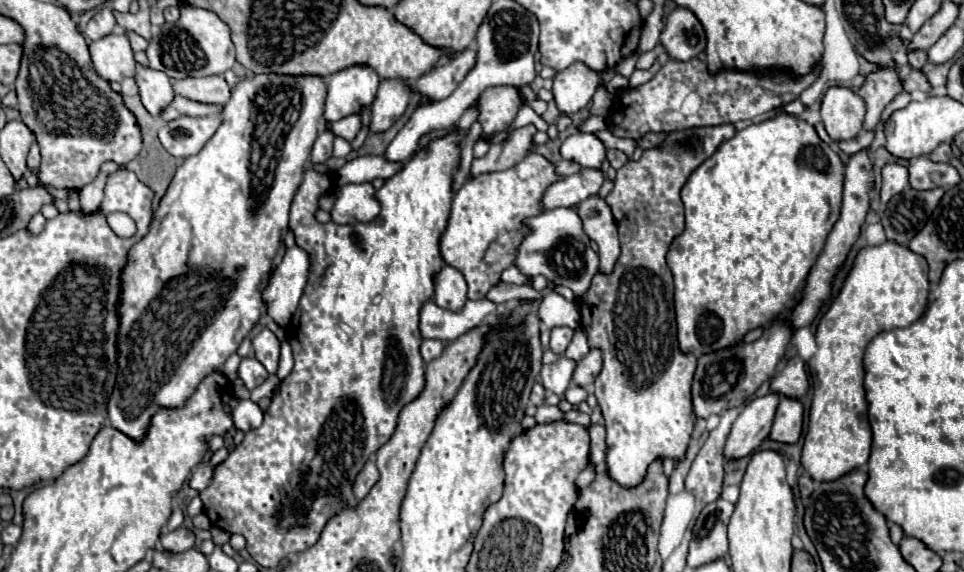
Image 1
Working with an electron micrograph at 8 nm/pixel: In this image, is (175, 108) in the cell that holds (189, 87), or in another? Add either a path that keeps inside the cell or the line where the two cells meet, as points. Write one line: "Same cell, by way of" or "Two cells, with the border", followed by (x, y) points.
Two cells, with the border (177, 95), (183, 96), (184, 98), (188, 98), (188, 100), (201, 102), (202, 104), (220, 105), (222, 107)

